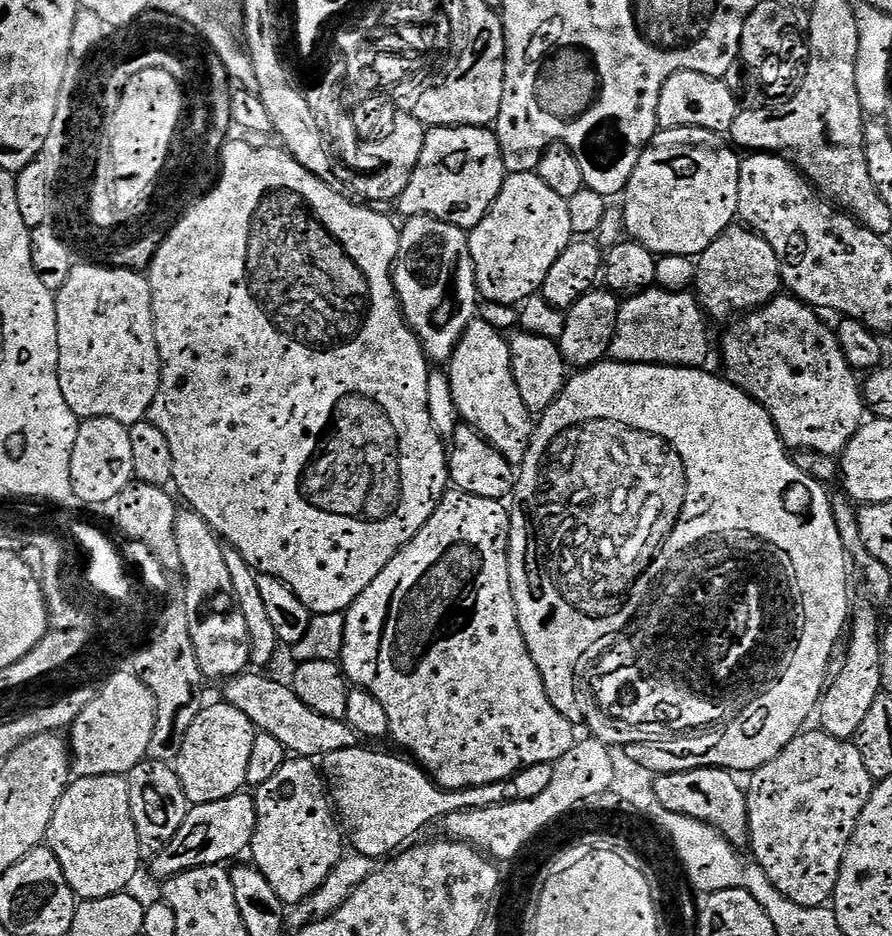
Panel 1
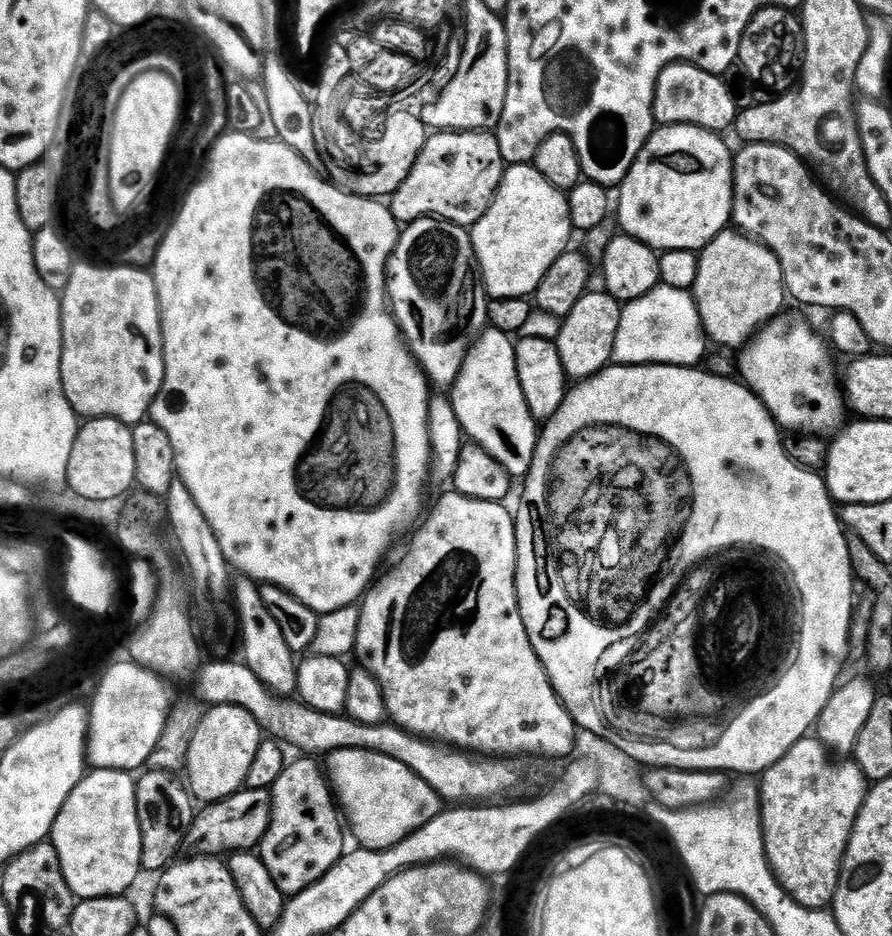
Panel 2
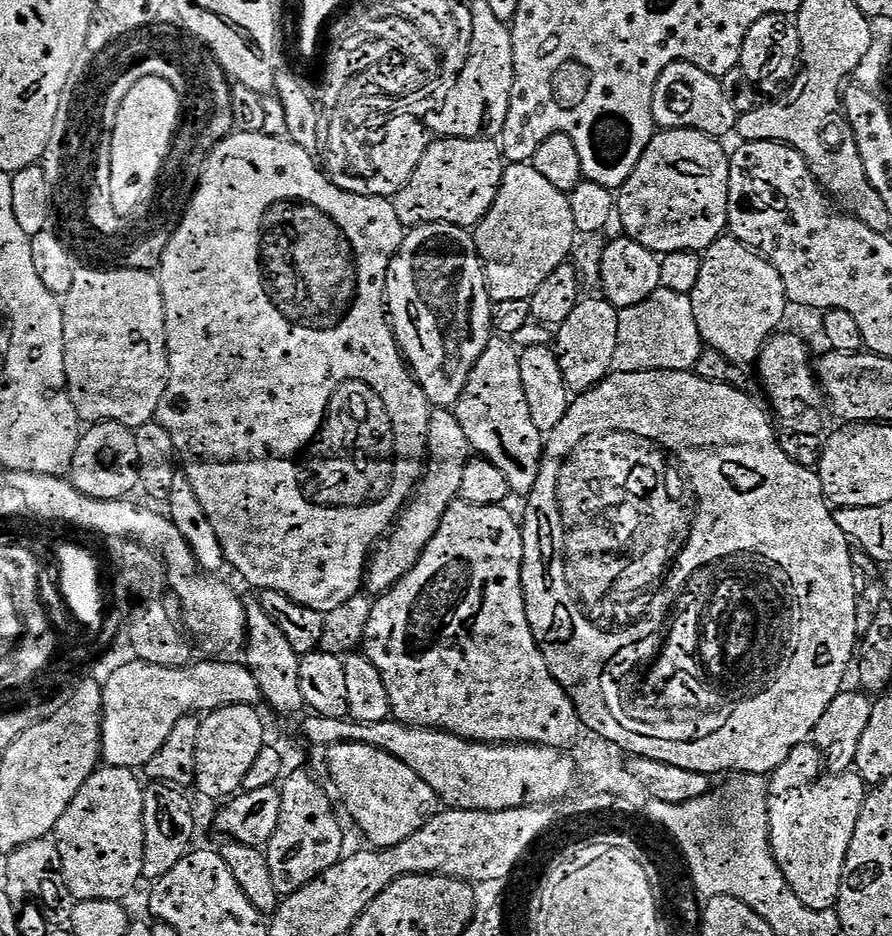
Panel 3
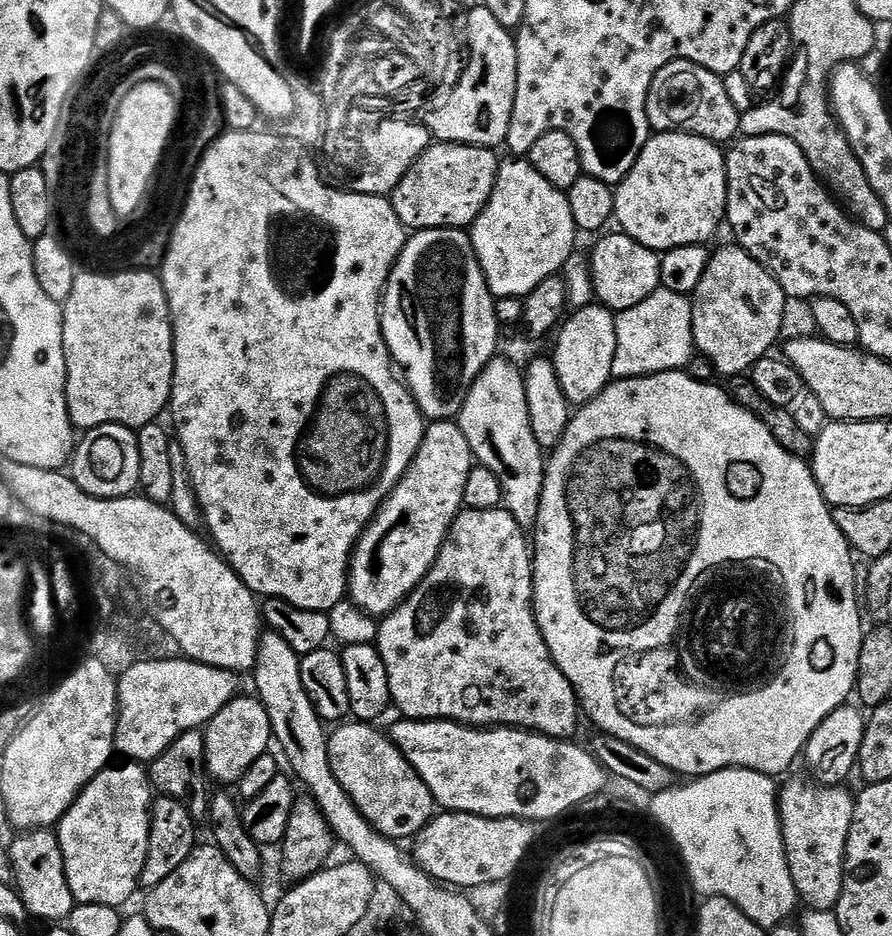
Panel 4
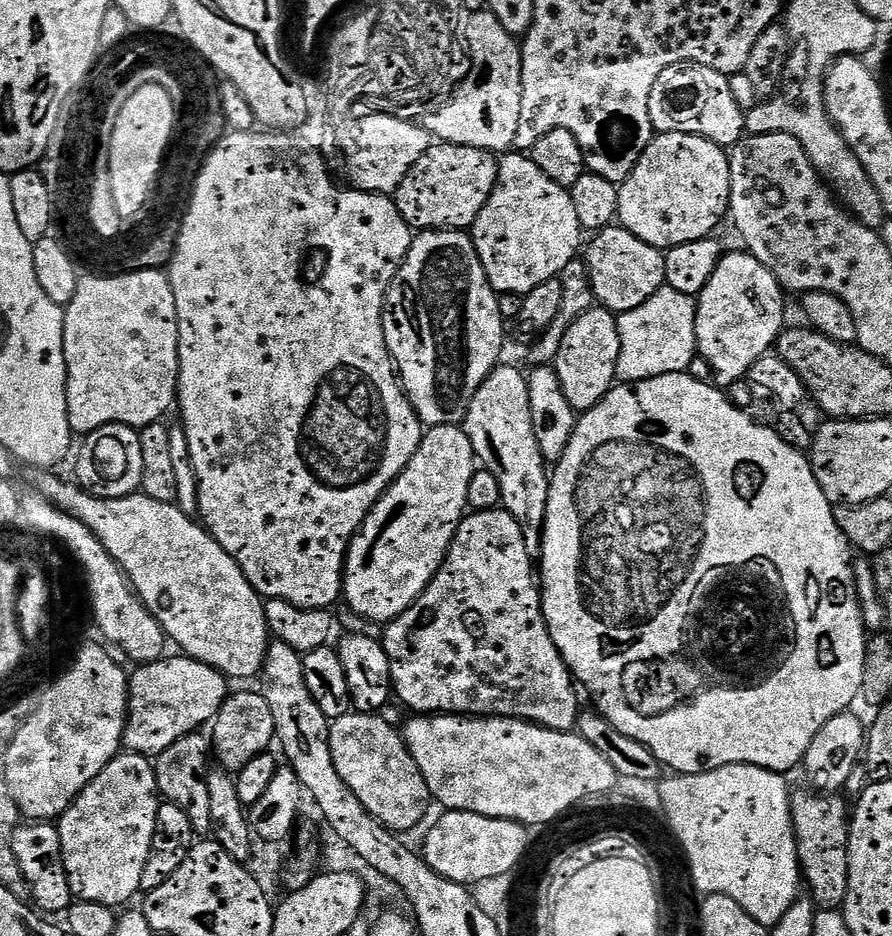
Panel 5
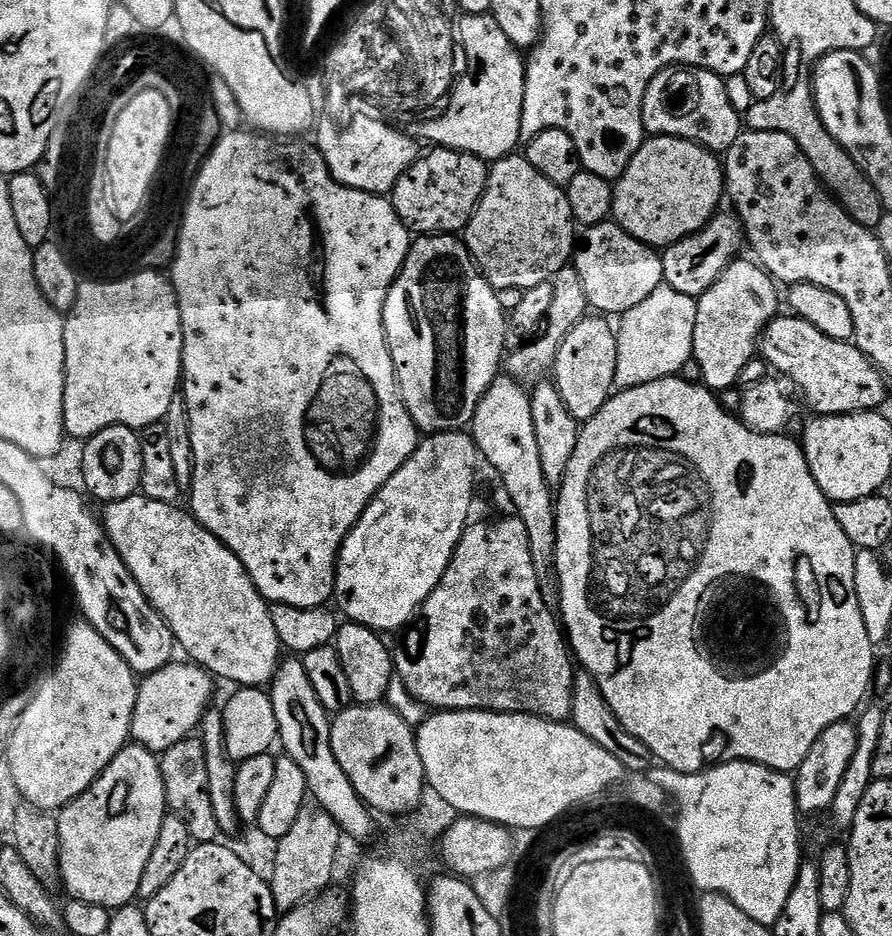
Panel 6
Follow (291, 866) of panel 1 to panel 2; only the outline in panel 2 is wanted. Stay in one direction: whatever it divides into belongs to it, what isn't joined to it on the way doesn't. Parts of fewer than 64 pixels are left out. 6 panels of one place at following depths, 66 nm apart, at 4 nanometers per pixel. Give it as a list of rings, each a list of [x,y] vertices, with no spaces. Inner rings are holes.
[[[296,759],[300,760],[285,763],[282,778],[270,789],[272,816],[258,849],[266,870],[270,870],[270,878],[288,898],[318,882],[346,851],[346,828],[325,769],[312,761],[315,759]]]

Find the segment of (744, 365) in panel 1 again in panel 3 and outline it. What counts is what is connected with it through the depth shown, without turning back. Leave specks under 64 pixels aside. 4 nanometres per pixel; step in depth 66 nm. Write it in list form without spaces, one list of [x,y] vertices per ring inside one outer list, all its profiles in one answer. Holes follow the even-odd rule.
[[[780,330],[773,335],[772,339],[764,345],[758,355],[758,379],[762,385],[763,395],[768,395],[772,403],[771,411],[785,416],[785,421],[792,422],[795,416],[804,416],[811,408],[822,404],[822,387],[817,373],[814,371],[814,364],[808,361],[808,348],[800,336],[792,332]]]

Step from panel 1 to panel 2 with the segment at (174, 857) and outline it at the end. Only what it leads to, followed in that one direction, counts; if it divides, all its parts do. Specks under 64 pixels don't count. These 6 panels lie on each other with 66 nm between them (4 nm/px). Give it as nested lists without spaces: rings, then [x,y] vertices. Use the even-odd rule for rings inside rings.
[[[241,790],[200,811],[195,813],[188,828],[183,851],[192,858],[220,858],[225,854],[259,849],[272,816],[272,798],[265,790]]]

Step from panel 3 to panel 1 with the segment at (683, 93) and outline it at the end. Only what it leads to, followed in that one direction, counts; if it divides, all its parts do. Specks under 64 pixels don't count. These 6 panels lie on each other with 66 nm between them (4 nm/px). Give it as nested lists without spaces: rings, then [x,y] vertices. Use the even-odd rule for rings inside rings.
[[[679,72],[666,78],[666,86],[658,94],[657,125],[666,128],[701,128],[717,134],[731,133],[738,111],[736,96],[729,81],[701,72]]]

